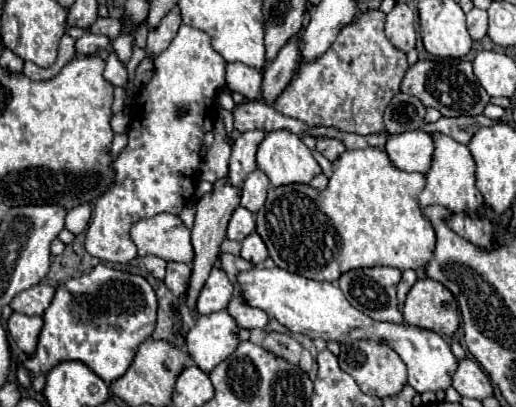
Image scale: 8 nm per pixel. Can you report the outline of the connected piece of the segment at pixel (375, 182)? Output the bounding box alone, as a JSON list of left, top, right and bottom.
[256,148,436,282]

